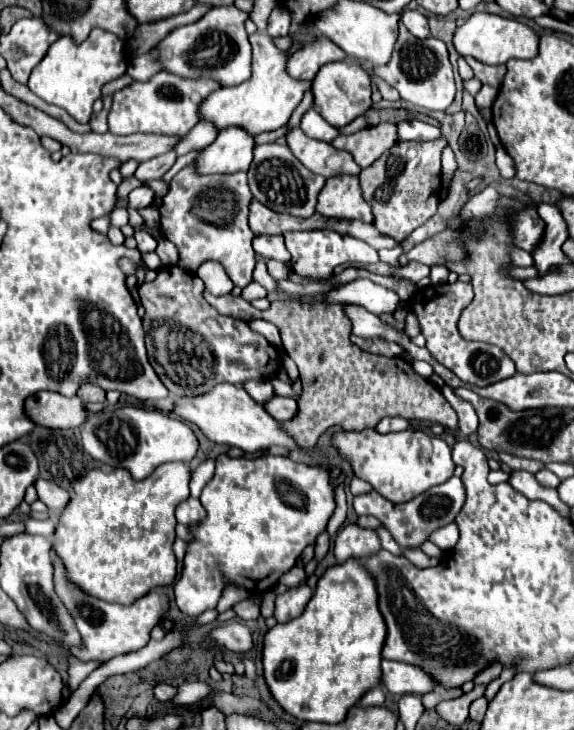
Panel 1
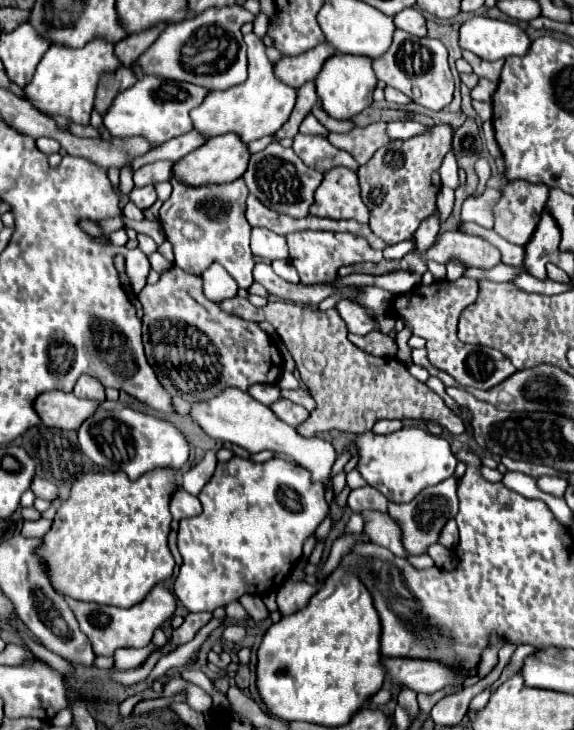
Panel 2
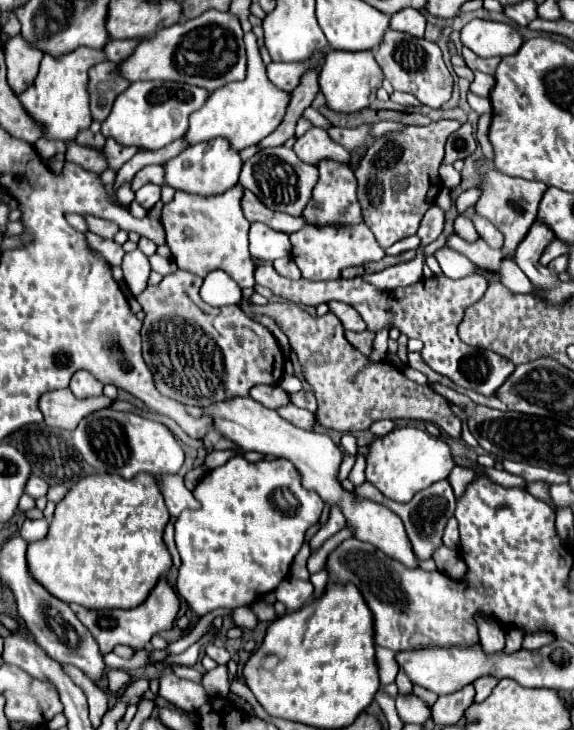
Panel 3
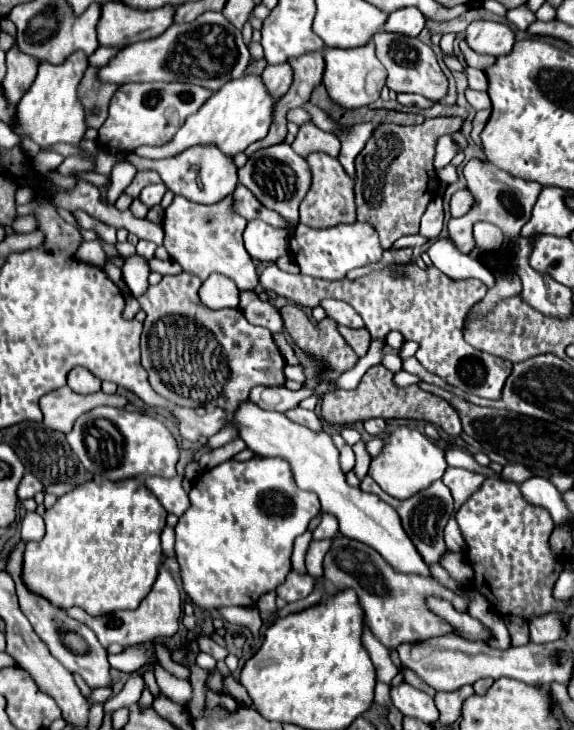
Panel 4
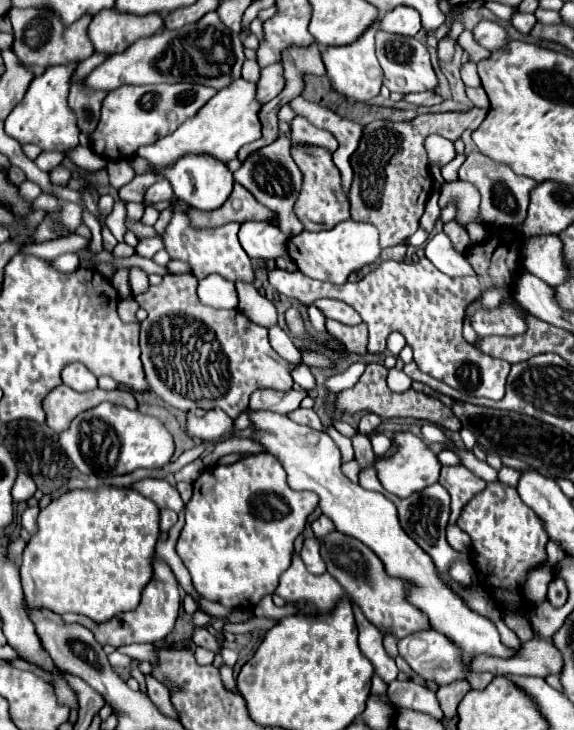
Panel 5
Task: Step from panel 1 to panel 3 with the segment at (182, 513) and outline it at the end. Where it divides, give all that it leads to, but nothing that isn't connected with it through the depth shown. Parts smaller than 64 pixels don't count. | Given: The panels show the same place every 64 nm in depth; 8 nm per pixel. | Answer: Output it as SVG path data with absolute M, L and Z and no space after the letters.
M158 476L156 482L164 496L170 516L180 516L180 512L186 508L198 508L198 502L194 500L192 492L184 486L182 476Z

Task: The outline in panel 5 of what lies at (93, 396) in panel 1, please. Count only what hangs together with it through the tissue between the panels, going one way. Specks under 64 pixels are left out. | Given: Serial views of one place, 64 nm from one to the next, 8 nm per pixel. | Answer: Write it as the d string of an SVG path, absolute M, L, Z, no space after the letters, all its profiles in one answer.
M66 364L62 372L62 382L78 392L94 390L96 388L96 376L84 368L84 364Z

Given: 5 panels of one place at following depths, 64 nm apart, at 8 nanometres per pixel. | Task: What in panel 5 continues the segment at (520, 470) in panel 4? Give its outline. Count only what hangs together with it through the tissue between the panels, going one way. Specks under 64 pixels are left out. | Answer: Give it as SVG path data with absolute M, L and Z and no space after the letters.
M502 466L500 472L498 472L498 478L500 478L500 482L504 482L508 486L516 486L518 484L518 478L520 478L520 472L516 472L514 468Z

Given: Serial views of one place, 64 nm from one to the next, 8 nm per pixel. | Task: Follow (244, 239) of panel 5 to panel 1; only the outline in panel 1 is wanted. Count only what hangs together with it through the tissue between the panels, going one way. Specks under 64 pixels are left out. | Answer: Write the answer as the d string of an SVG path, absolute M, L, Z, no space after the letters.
M254 236L252 248L256 254L260 254L268 260L272 258L272 260L280 260L284 264L290 262L290 254L286 252L282 236Z

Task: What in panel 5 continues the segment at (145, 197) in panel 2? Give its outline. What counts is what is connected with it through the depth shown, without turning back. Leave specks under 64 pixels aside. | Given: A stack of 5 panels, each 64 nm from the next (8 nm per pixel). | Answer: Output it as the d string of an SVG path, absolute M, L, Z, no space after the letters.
M158 180L156 184L152 184L144 196L146 202L172 202L174 198L174 192L172 192L172 186L168 184L168 180Z

